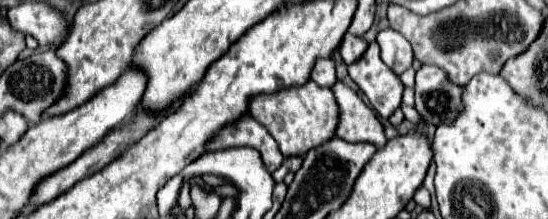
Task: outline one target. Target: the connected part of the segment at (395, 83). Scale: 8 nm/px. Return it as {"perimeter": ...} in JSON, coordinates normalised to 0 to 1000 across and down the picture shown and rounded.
{"perimeter":[[[688,192],[673,201],[670,274],[662,247],[662,265],[637,301],[637,347],[673,447],[677,484],[699,548],[706,548],[728,493],[739,393],[728,347],[721,347],[717,320],[706,320],[703,283],[692,265]]]}

